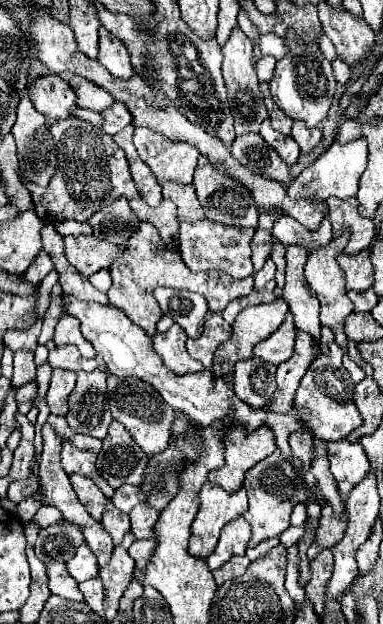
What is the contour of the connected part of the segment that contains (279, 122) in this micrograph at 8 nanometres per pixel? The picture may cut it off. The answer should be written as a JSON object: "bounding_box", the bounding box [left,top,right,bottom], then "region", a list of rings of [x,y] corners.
{"bounding_box":[261,82,293,134],"region":[[[261,82],[261,90],[263,90],[263,96],[265,96],[265,106],[267,106],[267,110],[269,110],[273,128],[279,130],[281,134],[291,134],[293,120],[273,102],[273,98],[271,98],[271,94],[269,94],[269,84],[267,84],[267,82]]]}

